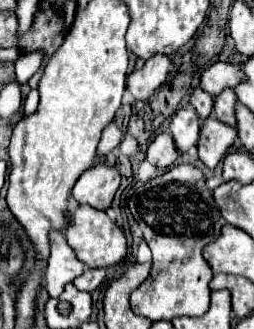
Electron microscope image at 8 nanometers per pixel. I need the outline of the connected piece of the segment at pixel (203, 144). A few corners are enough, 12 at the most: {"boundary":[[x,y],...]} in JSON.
{"boundary":[[205,119],[197,143],[199,159],[215,169],[237,139],[237,131]]}

